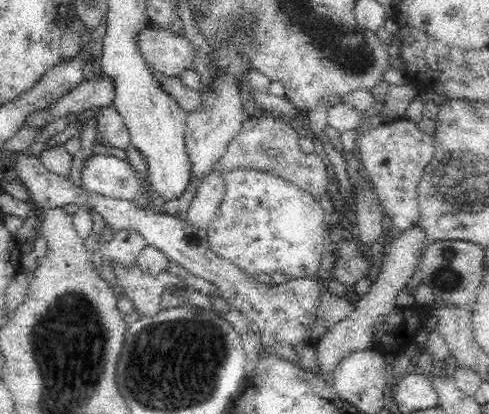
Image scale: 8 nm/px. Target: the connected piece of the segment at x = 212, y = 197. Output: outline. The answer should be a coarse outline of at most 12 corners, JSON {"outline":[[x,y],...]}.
{"outline":[[221,171],[200,183],[186,211],[190,225],[206,230],[225,194]]}

